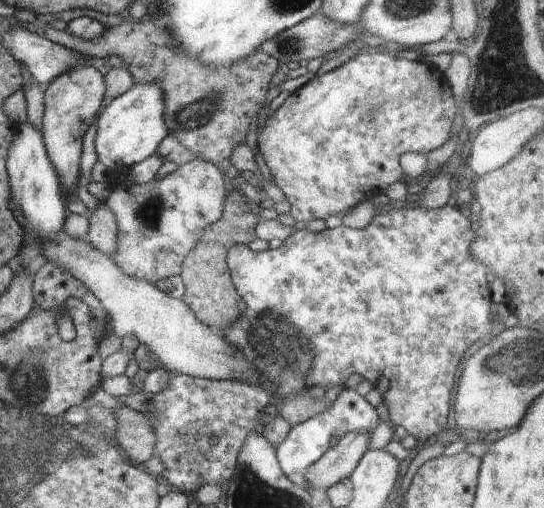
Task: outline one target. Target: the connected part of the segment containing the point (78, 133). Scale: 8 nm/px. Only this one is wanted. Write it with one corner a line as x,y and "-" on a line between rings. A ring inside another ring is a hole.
75,65
71,71
51,82
44,90
44,117
42,122
43,141
50,152
59,181
65,189
71,189
79,179
79,157
83,133
91,127
93,117
104,99
104,77
91,65

